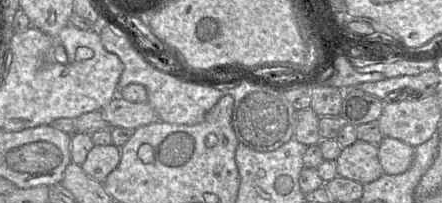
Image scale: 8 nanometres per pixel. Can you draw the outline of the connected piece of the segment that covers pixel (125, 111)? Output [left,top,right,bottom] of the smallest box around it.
[100,95,158,129]

